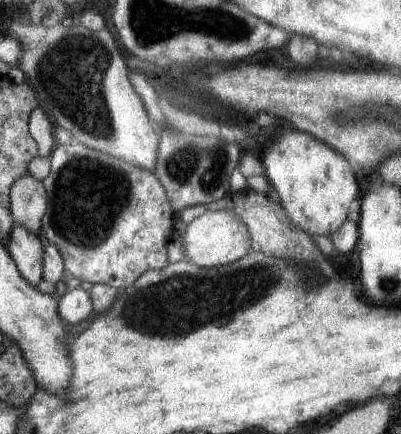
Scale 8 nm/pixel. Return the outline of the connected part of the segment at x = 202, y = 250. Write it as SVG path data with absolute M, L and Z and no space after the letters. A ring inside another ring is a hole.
M206 211L188 224L184 234L185 259L193 266L212 269L236 263L251 252L248 230L229 211Z

